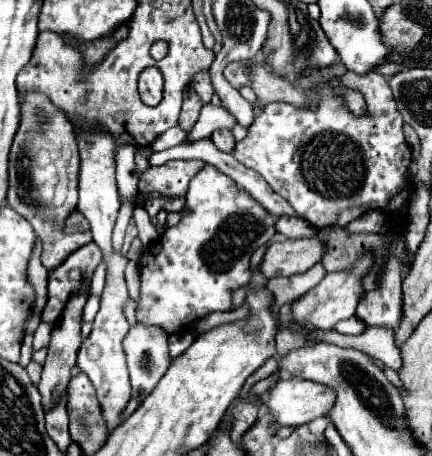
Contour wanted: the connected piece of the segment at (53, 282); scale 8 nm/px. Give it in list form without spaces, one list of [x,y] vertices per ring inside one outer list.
[[[95,243],[81,247],[71,253],[65,263],[49,273],[49,299],[43,309],[41,321],[55,323],[61,317],[61,311],[69,297],[79,291],[85,283],[89,283],[95,267],[101,263],[101,249]]]

